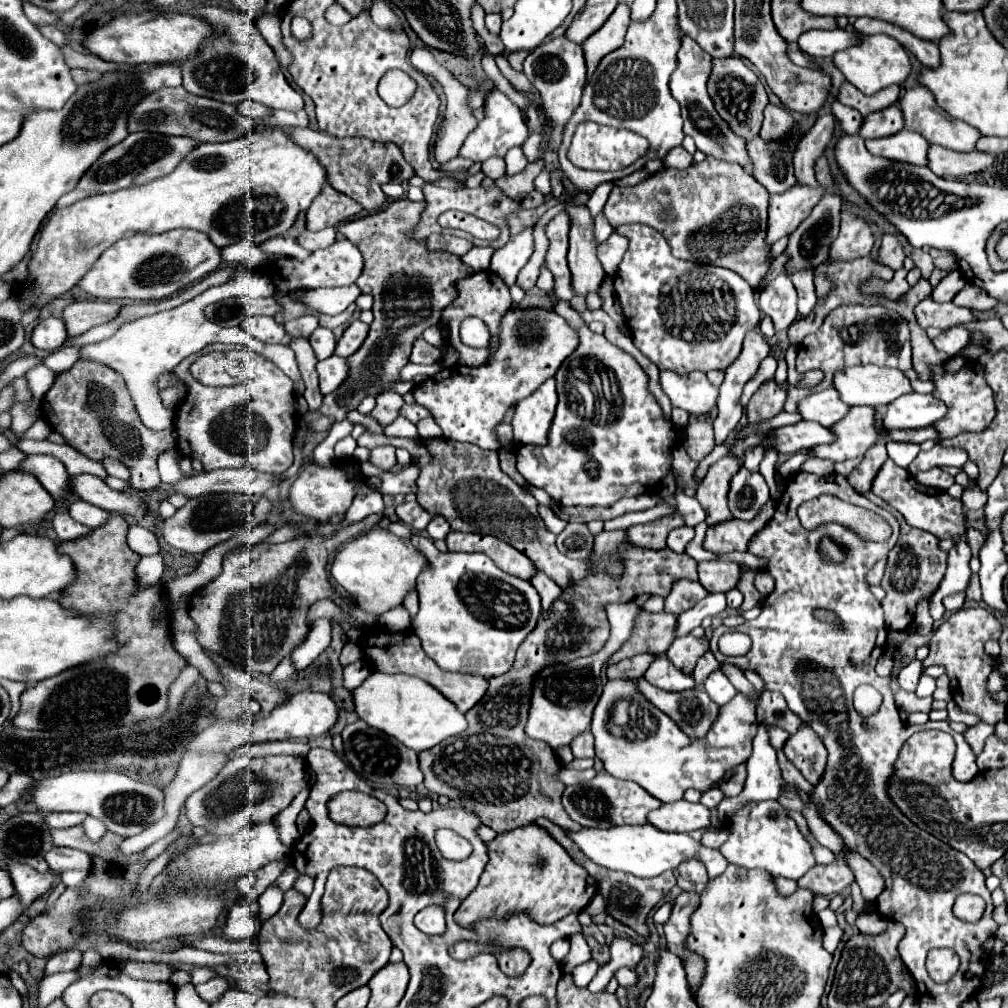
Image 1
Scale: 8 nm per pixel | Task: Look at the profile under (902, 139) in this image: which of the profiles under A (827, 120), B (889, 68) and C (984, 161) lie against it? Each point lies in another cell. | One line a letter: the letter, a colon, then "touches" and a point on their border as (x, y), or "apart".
A: apart
B: apart
C: touches (927, 155)

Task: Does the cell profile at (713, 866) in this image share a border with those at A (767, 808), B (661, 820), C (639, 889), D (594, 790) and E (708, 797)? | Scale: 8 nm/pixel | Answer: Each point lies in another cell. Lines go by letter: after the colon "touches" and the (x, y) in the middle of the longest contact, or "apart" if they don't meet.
A: touches (723, 855)
B: touches (666, 831)
C: touches (608, 868)
D: touches (614, 825)
E: apart

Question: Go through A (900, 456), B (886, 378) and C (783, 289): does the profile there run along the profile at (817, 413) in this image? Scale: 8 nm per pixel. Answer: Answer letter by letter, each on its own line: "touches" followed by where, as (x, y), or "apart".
A: apart
B: touches (841, 397)
C: apart

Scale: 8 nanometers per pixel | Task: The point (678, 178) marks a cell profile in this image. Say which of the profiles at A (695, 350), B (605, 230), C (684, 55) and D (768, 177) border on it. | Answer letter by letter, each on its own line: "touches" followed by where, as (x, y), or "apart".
A: touches (687, 259)
B: touches (608, 221)
C: touches (731, 162)
D: touches (760, 183)

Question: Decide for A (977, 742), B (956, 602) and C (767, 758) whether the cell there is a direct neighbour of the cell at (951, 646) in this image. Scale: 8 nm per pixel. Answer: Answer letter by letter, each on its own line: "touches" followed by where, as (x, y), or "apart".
A: touches (988, 723)
B: touches (955, 611)
C: apart

